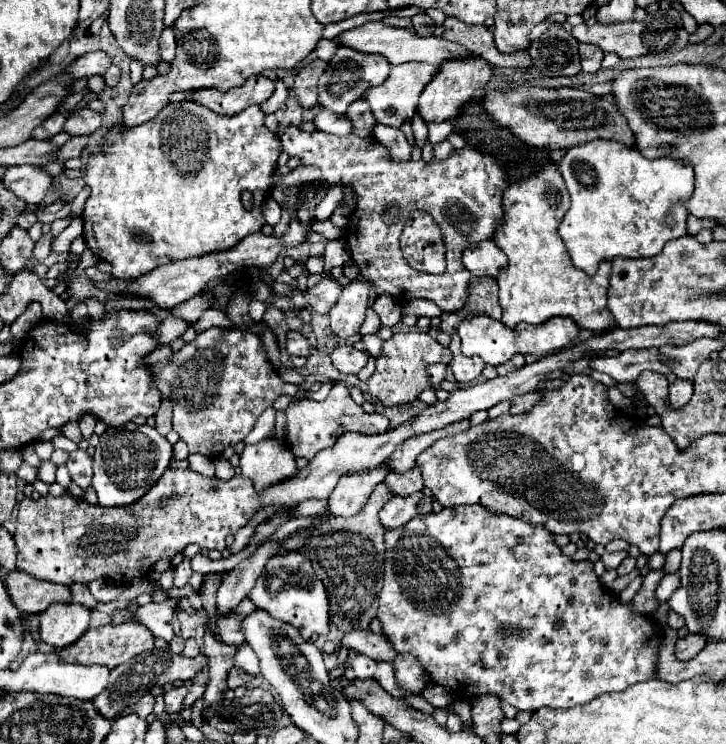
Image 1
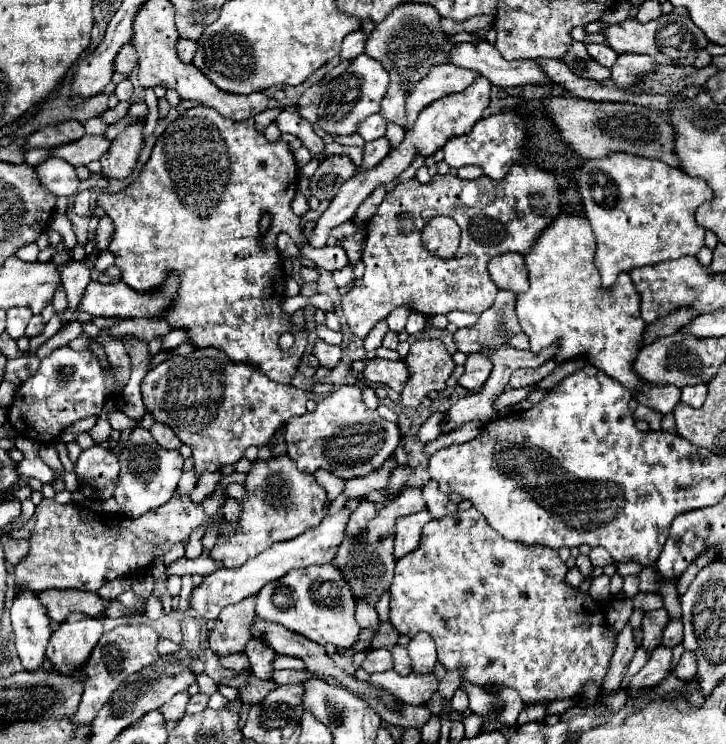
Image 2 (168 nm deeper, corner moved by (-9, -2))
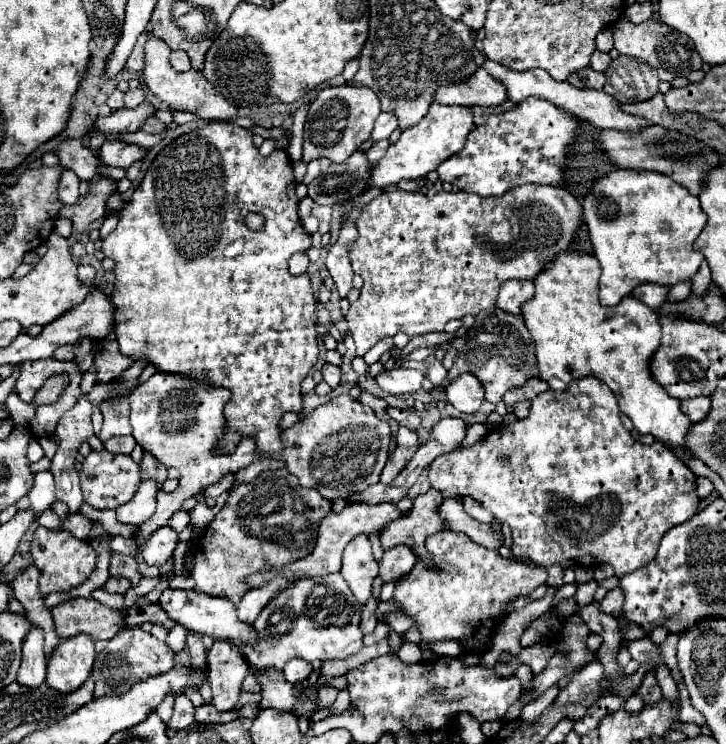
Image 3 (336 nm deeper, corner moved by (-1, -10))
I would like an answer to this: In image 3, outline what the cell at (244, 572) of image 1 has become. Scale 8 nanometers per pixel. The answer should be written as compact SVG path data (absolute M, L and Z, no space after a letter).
M216 641L212 649L208 649L208 679L210 679L210 687L212 687L212 695L214 695L214 707L218 711L232 711L236 709L238 697L242 693L242 681L248 675L248 665L244 661L244 657L238 651L238 645L230 643L230 641Z

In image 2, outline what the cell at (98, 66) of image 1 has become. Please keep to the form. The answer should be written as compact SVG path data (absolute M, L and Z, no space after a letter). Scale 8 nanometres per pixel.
M126 43L122 47L122 51L116 55L116 61L114 61L114 69L116 73L122 73L122 75L130 75L130 71L138 65L138 55L134 53L134 47L130 43Z

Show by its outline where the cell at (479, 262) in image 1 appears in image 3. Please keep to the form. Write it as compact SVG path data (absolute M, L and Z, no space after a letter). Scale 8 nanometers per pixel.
M506 281L500 287L498 307L502 311L510 311L512 315L522 313L522 305L534 297L534 283L532 281Z

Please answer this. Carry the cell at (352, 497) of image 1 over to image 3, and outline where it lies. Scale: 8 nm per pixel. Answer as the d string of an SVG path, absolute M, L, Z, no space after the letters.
M358 535L348 543L340 573L348 581L354 597L364 605L372 597L372 581L378 575L378 563L366 535Z

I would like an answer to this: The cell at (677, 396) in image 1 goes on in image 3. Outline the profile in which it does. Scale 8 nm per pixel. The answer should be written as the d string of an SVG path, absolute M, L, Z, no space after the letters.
M696 397L682 401L682 413L688 415L692 423L700 423L702 419L706 419L708 411L710 411L710 397Z

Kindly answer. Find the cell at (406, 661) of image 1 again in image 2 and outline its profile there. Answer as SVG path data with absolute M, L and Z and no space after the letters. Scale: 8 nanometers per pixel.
M420 633L412 637L408 645L408 655L412 659L412 671L416 673L432 673L436 665L436 647L430 635Z

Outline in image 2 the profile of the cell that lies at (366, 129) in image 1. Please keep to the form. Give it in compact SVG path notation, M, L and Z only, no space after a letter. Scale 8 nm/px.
M406 3L406 5L396 7L382 23L378 23L366 41L366 55L378 59L390 73L390 87L380 105L380 115L388 123L396 123L404 127L406 93L416 85L416 81L426 77L424 73L428 73L430 67L446 63L444 55L446 51L452 49L452 43L446 41L446 35L440 29L438 21L440 21L440 15L434 7L422 5L422 3Z

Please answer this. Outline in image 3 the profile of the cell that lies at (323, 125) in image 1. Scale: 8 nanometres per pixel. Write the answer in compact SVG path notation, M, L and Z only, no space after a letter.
M380 113L378 119L376 119L376 123L374 123L372 139L374 141L388 139L394 129L398 129L398 119L394 119L394 115L390 115L390 113Z

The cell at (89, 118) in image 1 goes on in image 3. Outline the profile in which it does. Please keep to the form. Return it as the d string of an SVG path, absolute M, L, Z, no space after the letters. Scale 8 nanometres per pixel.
M142 87L138 89L132 89L126 93L126 99L124 99L124 107L138 107L142 101L146 99L146 91Z

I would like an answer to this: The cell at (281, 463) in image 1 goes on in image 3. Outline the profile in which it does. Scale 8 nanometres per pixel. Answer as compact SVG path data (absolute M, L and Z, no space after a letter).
M286 467L264 471L254 481L242 483L230 493L226 505L206 527L204 535L198 537L194 545L198 549L190 553L194 589L226 597L238 605L248 591L248 587L242 585L246 577L262 571L262 567L274 567L278 571L278 567L286 567L286 563L298 561L314 551L318 523L326 517L330 505L332 503L322 499L318 491L302 487Z

